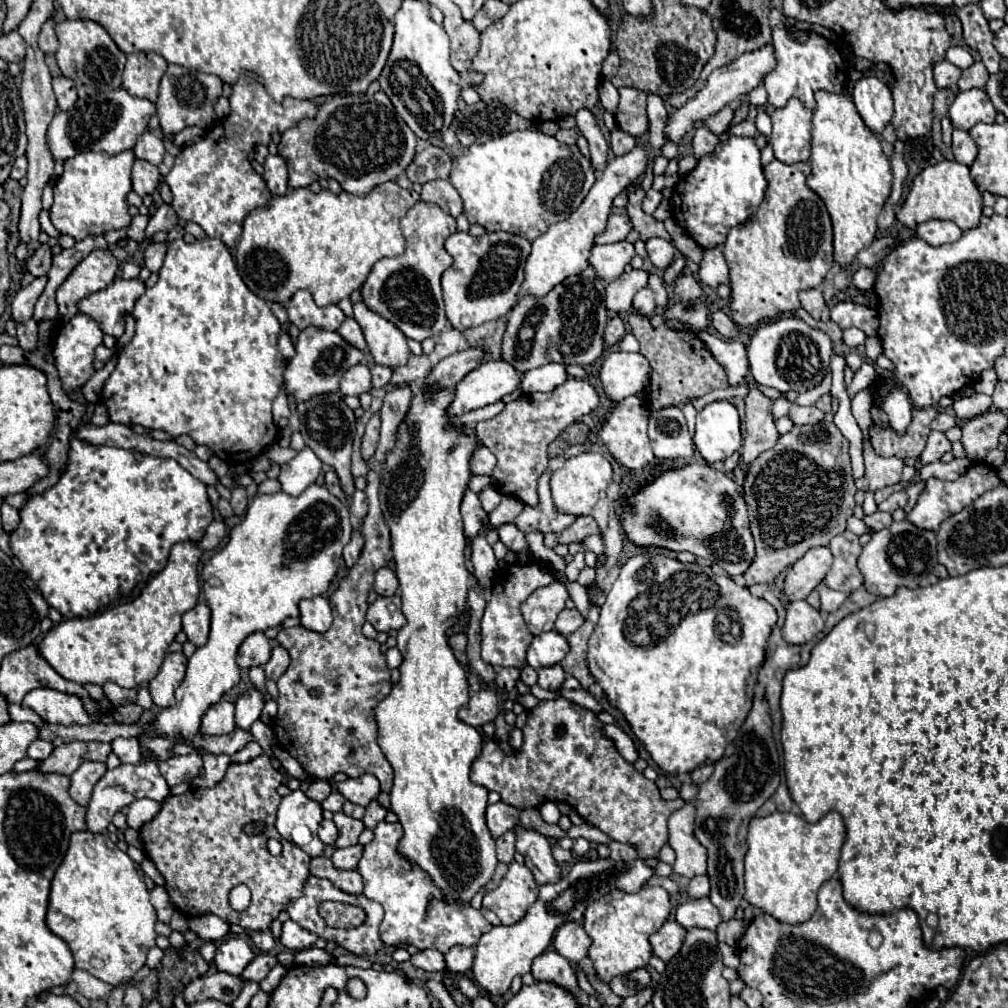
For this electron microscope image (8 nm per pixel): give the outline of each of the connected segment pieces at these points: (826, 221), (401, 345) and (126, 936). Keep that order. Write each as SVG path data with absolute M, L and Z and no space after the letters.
M778 160L770 162L764 168L764 176L768 180L766 198L760 204L758 212L742 224L738 230L738 240L724 242L724 258L730 268L730 312L732 320L738 326L752 326L762 318L778 318L784 312L798 310L798 292L816 288L822 284L826 272L834 264L832 258L832 222L822 198L806 186L806 178L810 174L808 162L798 164L782 164Z
M362 302L354 304L354 320L360 324L368 342L368 350L376 364L396 368L408 362L408 340L402 336L402 332L398 332L394 324L382 320L382 316L374 316L374 312L370 312L370 308L366 308Z
M88 830L74 832L70 838L68 852L52 880L46 924L68 944L78 970L84 970L110 986L126 984L132 980L136 972L146 964L148 950L156 944L156 910L150 904L140 864L130 860L130 856L108 838L108 834L92 834Z

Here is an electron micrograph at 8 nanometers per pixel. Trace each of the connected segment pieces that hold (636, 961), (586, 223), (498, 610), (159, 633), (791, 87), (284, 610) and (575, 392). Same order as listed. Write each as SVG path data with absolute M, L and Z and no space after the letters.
M642 888L636 894L610 892L602 900L592 902L584 914L584 930L592 938L588 958L594 964L596 976L602 982L610 982L616 976L624 976L632 970L648 966L652 948L648 936L656 932L670 914L670 898L664 888Z
M640 142L634 150L630 150L624 156L612 158L608 162L608 166L604 168L602 176L596 180L596 184L590 188L586 200L578 206L576 212L572 212L568 216L568 220L562 220L558 224L548 226L548 230L538 236L532 242L532 250L530 256L526 258L526 268L524 268L524 282L520 286L520 294L526 296L546 296L550 292L550 288L554 288L556 284L560 284L564 278L580 274L584 268L588 268L588 254L594 242L594 236L598 232L602 232L602 228L606 226L610 208L612 208L612 200L632 182L636 182L636 178L640 178L648 166L648 156L652 152L646 150L644 142Z
M512 564L508 566L508 572L504 572L502 578L498 578L494 590L492 590L492 598L486 606L484 618L480 622L482 628L482 660L492 664L492 666L516 666L522 668L526 662L526 648L532 642L532 634L528 632L524 618L520 614L520 604L536 590L542 588L546 584L554 582L552 572L542 566L542 564Z
M192 542L174 544L166 568L156 574L142 594L126 604L88 618L70 618L58 622L38 644L38 654L66 680L78 684L114 682L122 688L148 684L162 666L168 646L182 630L182 614L198 602L198 560L202 550Z
M772 10L770 24L774 28L772 42L774 42L778 64L770 74L766 74L764 86L768 90L768 102L774 108L782 108L782 106L786 106L786 102L790 98L798 98L806 108L814 110L814 106L816 106L814 92L818 88L826 88L828 92L842 92L844 90L846 70L844 70L842 56L826 38L822 38L818 34L810 34L810 40L804 44L790 40L790 36L786 36L786 28L790 24L784 20L784 14L780 10Z
M318 484L308 486L296 498L286 496L284 492L276 492L276 494L256 496L248 504L244 518L230 530L228 544L222 550L214 552L214 556L202 568L202 580L204 580L202 590L212 610L210 638L202 648L196 648L196 652L188 660L186 678L176 690L176 708L164 708L150 722L156 736L148 734L138 736L142 754L150 754L148 758L152 762L162 762L174 756L176 744L184 744L186 740L192 740L196 736L204 712L212 704L216 704L222 698L222 694L228 692L232 686L236 686L240 680L240 668L236 666L236 652L244 642L244 638L250 636L252 632L264 632L270 626L278 626L288 616L298 618L300 614L298 602L302 598L314 598L324 594L338 572L338 566L342 562L342 548L350 542L350 534L352 534L352 524L348 506Z
M568 378L564 384L552 392L524 394L518 400L504 406L500 414L492 420L482 420L476 424L478 438L496 454L498 464L492 472L498 490L516 496L524 504L536 504L538 478L548 470L548 444L570 424L578 422L582 416L590 414L598 406L600 398L596 390L582 378Z

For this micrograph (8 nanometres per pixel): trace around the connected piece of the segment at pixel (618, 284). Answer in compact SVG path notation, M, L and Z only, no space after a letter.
M630 270L622 272L614 282L606 286L606 308L618 314L626 314L632 310L634 294L648 284L646 270Z

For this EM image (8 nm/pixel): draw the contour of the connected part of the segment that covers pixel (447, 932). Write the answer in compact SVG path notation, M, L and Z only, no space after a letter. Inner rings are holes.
M380 822L374 828L374 840L364 846L364 854L358 862L358 872L364 878L364 896L376 900L384 908L384 920L380 924L380 938L386 946L398 944L412 944L418 950L434 948L446 954L454 944L460 946L474 946L478 938L492 928L484 920L484 916L474 910L472 906L466 908L462 904L444 904L438 900L442 892L434 888L430 876L426 876L414 864L402 860L396 852L396 844L402 838L402 826ZM434 898L434 900L432 900ZM432 900L430 910L426 910L428 902Z

